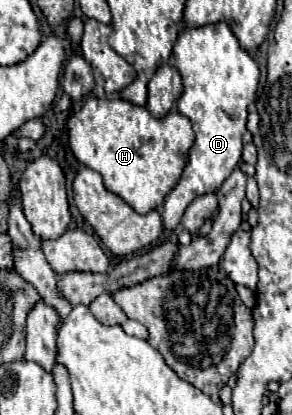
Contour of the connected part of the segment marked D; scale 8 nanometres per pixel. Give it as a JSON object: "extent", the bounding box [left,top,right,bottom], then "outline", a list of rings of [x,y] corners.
{"extent":[162,21,260,229],"outline":[[[224,21],[202,27],[184,27],[172,51],[172,65],[180,71],[184,83],[184,93],[176,101],[176,107],[192,121],[196,141],[178,185],[164,199],[162,219],[166,229],[176,229],[192,199],[196,195],[218,191],[226,177],[238,167],[248,105],[254,101],[260,81],[256,59],[240,47],[230,25]]]}

